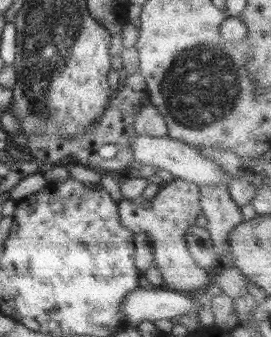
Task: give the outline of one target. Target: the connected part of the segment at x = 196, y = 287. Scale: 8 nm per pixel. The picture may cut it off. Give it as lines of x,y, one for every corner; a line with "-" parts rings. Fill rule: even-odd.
176,178
161,187
151,199
127,199
118,203
120,225
138,234
145,232
148,235
154,253
153,263
160,270
163,277
163,286
168,290
178,290
188,293
191,291
204,291
212,282
210,271
198,266
186,246
186,233
198,215
201,215
199,204
200,185

